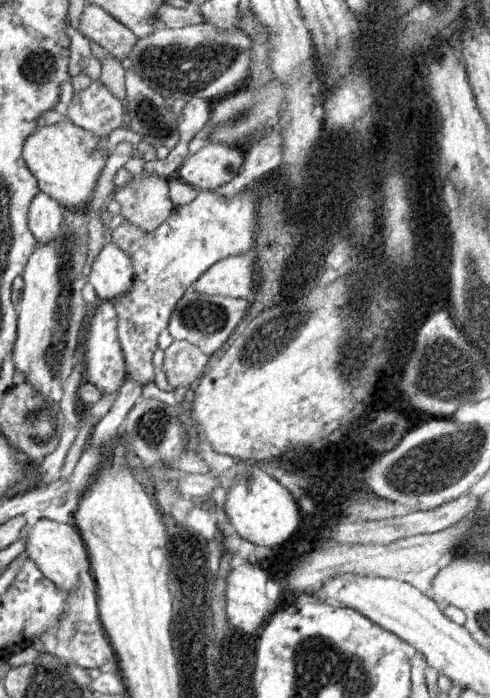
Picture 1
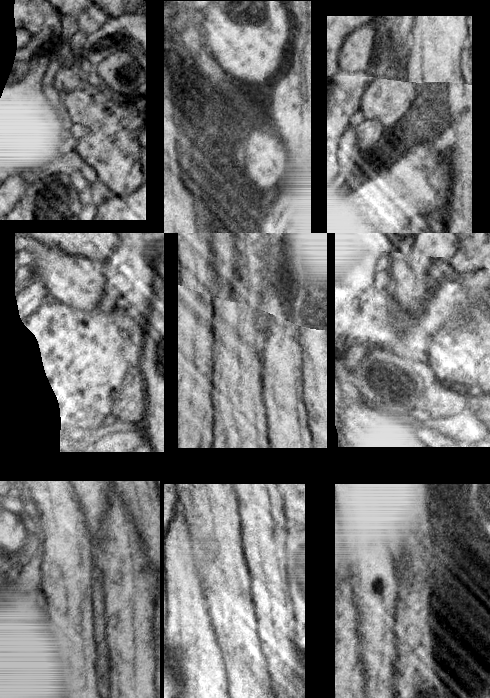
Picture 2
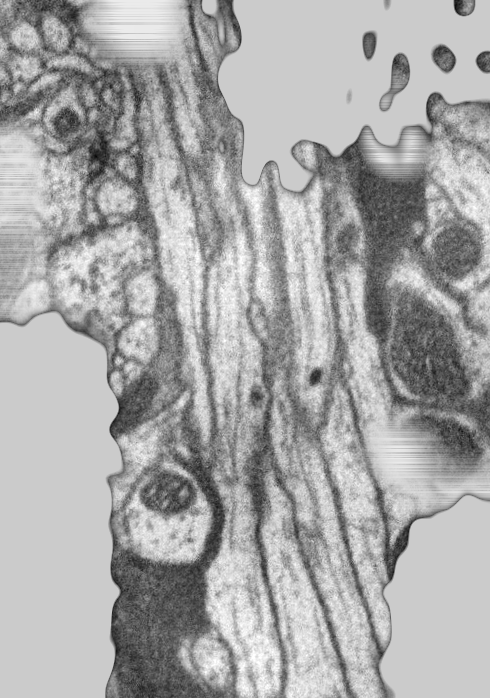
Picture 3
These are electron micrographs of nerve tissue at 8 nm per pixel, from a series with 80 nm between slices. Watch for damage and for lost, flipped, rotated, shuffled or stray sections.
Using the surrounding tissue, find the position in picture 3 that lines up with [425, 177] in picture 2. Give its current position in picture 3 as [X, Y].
[187, 418]

